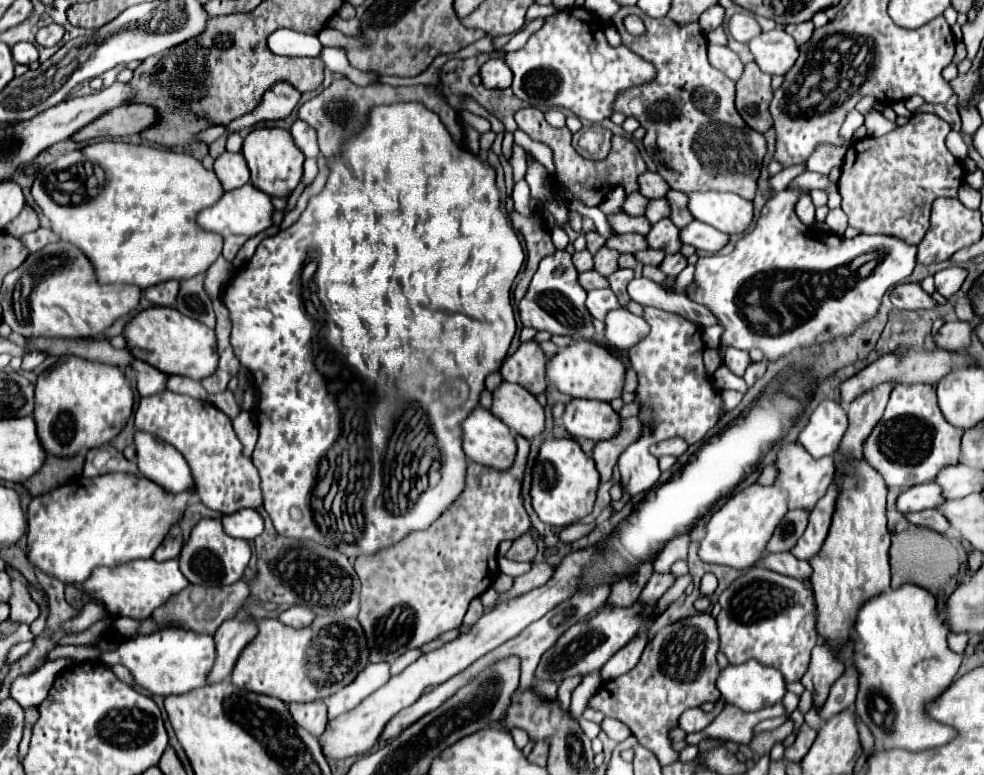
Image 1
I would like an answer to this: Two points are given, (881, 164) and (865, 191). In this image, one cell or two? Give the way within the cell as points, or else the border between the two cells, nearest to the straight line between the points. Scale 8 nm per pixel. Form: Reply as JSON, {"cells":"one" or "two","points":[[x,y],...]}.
{"cells":"one","points":[[865,176]]}

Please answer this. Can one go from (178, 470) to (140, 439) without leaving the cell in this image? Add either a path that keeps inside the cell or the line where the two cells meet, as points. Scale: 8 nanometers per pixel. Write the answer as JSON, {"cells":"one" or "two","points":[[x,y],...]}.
{"cells":"one","points":[[160,453]]}

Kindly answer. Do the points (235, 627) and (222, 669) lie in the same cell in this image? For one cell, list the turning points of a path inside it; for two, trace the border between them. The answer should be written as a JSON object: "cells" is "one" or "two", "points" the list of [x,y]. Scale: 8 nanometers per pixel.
{"cells":"one","points":[[224,645]]}

